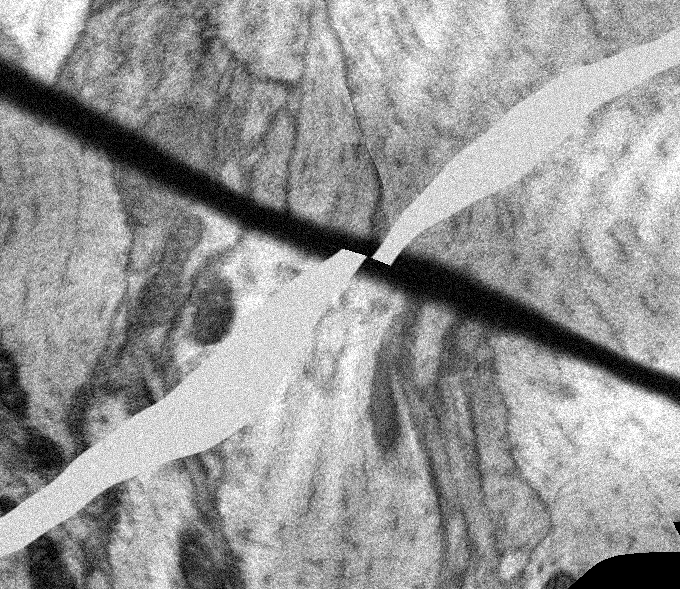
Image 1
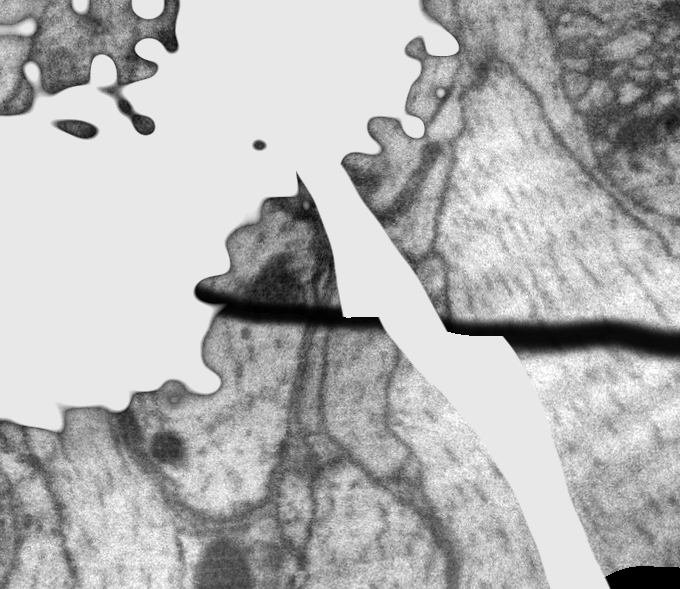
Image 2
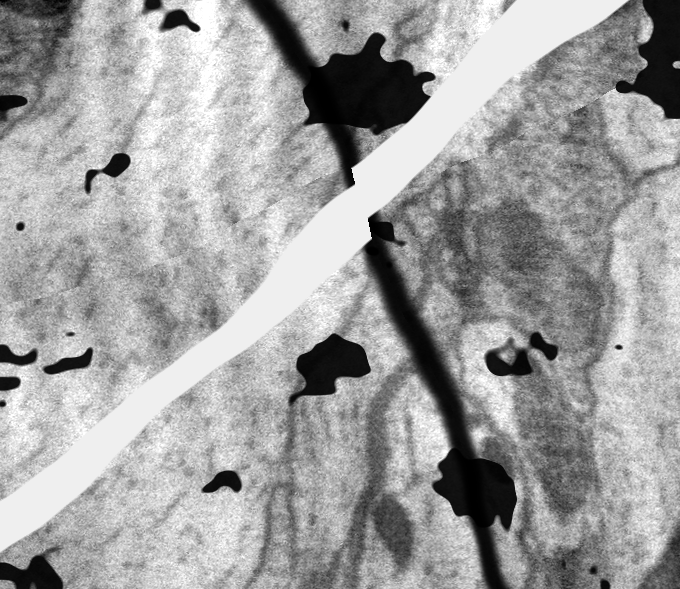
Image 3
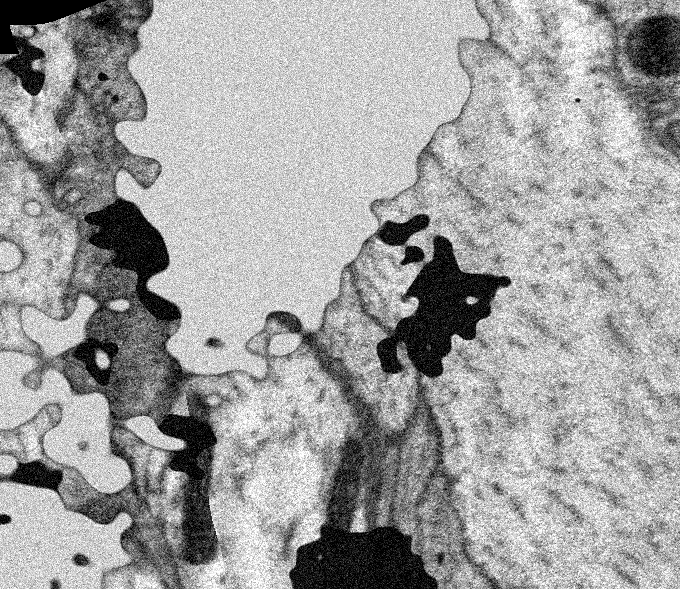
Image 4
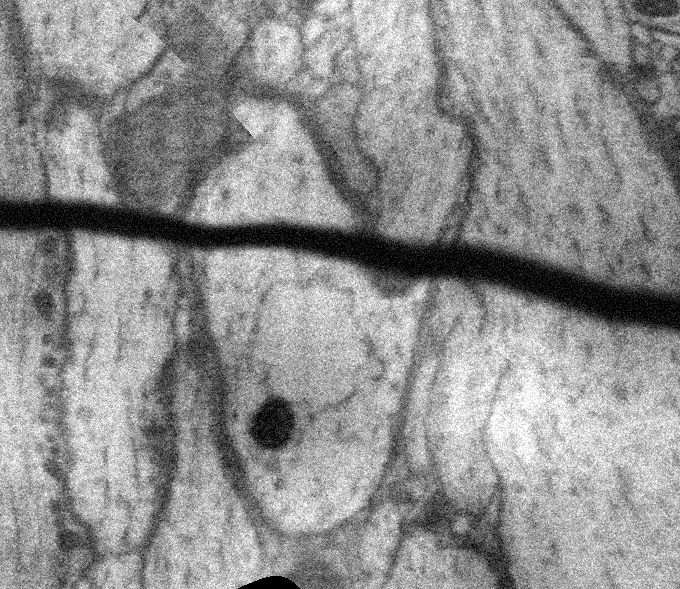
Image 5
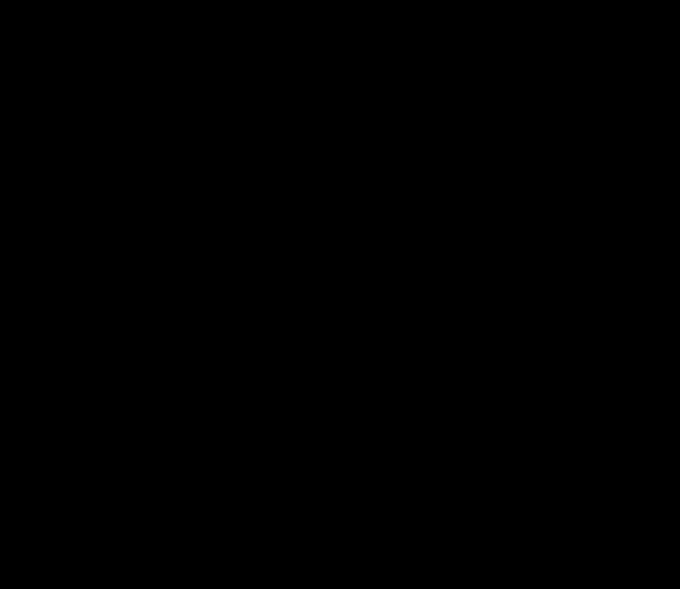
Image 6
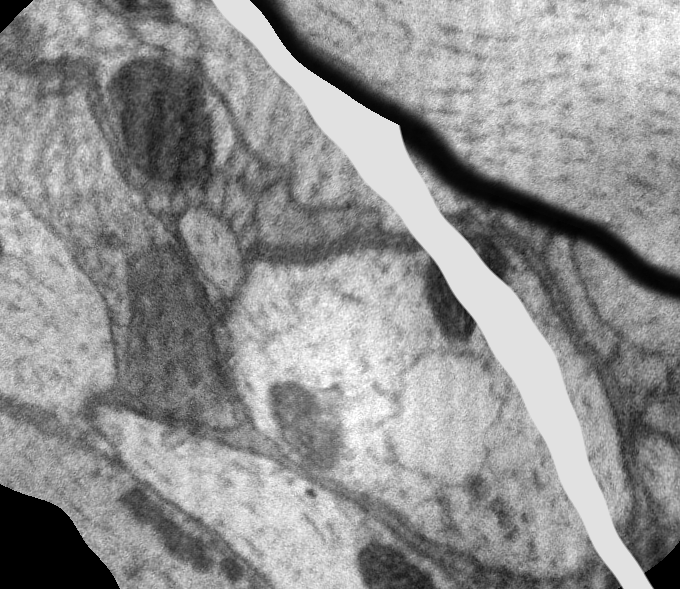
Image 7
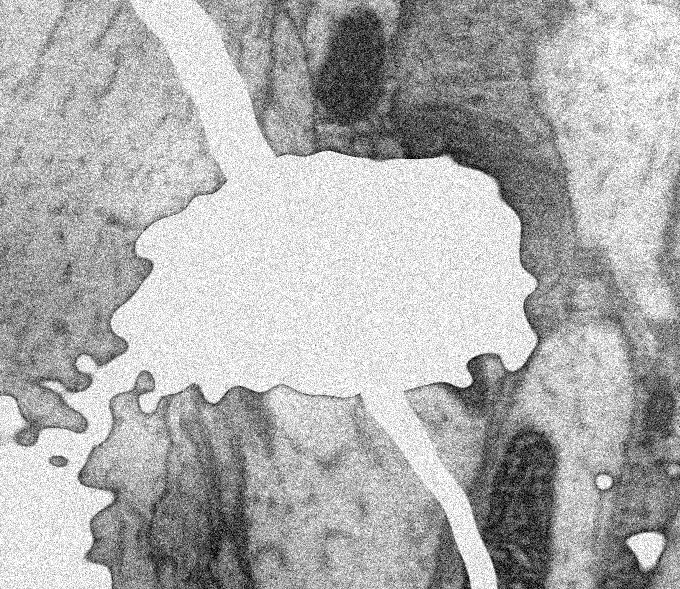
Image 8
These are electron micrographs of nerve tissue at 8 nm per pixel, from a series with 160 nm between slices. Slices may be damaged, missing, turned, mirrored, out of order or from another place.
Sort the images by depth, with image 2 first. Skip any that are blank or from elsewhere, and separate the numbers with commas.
2, 5, 7, 8, 4, 1, 3

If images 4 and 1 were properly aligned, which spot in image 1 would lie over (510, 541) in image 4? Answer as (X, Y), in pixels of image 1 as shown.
(555, 436)

